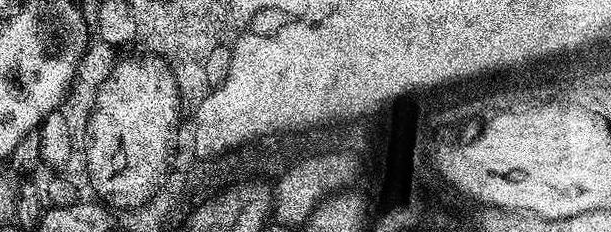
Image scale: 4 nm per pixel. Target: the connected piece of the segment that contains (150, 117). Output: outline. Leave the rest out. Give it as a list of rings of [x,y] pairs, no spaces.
[[[133,60],[115,69],[113,80],[99,94],[99,103],[93,112],[91,150],[85,159],[95,198],[101,196],[111,198],[119,206],[135,206],[154,189],[155,182],[162,180],[163,150],[171,139],[171,131],[166,127],[172,123],[172,100],[173,84],[171,77],[165,76],[165,60]]]

